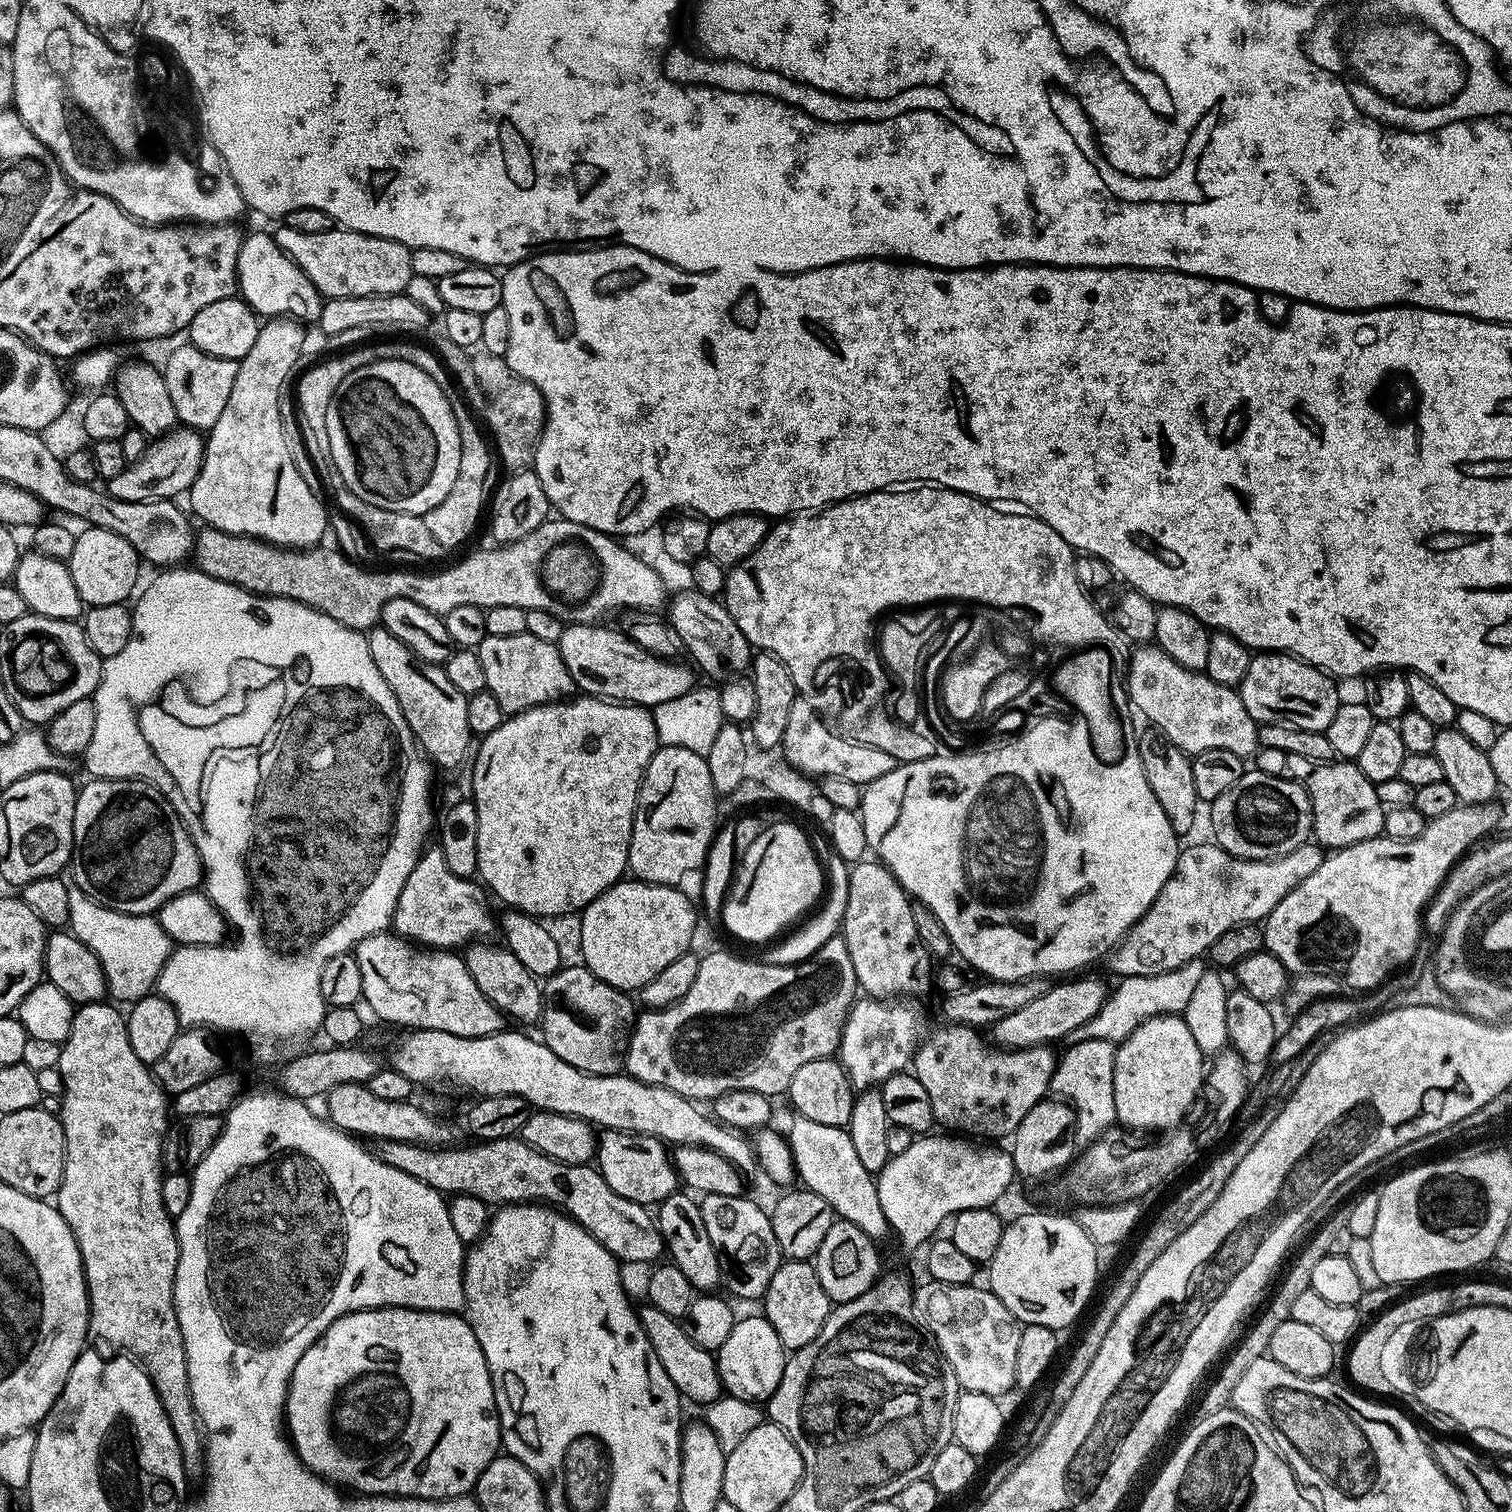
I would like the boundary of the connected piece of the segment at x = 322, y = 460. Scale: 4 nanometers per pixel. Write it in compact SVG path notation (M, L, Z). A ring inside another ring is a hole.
M376 344L370 348L356 348L353 352L346 353L345 356L336 356L333 360L328 360L325 364L316 364L309 372L302 373L300 381L296 384L296 404L300 407L298 428L300 432L308 429L308 437L302 440L302 447L308 451L308 456L312 459L311 467L316 472L324 468L324 472L319 476L319 479L322 484L328 487L329 494L336 499L336 504L345 512L345 517L360 516L362 498L358 498L352 493L352 489L346 486L346 482L342 480L342 474L338 474L336 458L330 454L330 438L326 432L326 406L330 402L338 382L342 382L345 369L353 368L353 365L359 365L370 358L381 356L408 357L408 360L412 360L413 363L427 368L428 372L432 372L433 376L436 376L436 380L440 381L440 384L447 389L452 404L455 404L456 417L454 422L458 422L458 438L462 450L462 458L458 466L458 478L454 481L450 494L446 494L446 498L442 498L442 502L438 502L438 506L434 506L434 510L423 513L423 517L426 522L426 530L430 530L430 534L434 534L434 538L437 539L444 550L456 548L459 544L464 544L471 538L472 531L475 530L476 523L480 520L480 515L483 512L485 515L486 497L490 492L488 475L492 472L494 452L490 447L489 437L482 431L478 420L478 425L476 425L476 420L472 417L472 412L468 409L468 404L456 382L448 373L447 366L430 349L419 348L416 344ZM479 427L482 433L480 433Z

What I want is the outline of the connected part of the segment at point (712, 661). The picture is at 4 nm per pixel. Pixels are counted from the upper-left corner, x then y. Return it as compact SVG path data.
M695 590L687 591L678 593L673 600L671 597L666 616L674 630L678 630L678 638L682 638L685 653L689 657L692 655L691 663L701 673L704 671L706 675L713 676L716 679L713 681L716 682L747 673L753 660L754 649L742 634L742 630L738 630L738 622L730 618L728 609L717 597Z

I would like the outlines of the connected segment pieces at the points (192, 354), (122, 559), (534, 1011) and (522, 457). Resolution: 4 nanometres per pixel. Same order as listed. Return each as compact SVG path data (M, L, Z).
M181 342L162 364L166 390L174 402L176 419L183 427L197 430L211 430L214 422L222 415L230 390L234 390L234 378L238 378L239 360L214 358L192 344Z
M88 526L80 532L74 542L74 550L67 558L68 573L74 578L74 586L80 595L80 601L86 606L110 606L123 604L129 598L136 584L136 575L140 572L142 561L134 546L118 534L105 528Z
M473 942L463 949L462 955L474 982L478 982L478 990L482 990L488 1001L503 1012L509 1021L532 1024L541 1019L544 1011L541 981L532 976L530 970L526 970L526 966L522 966L522 962L518 962L508 948L495 948L492 942Z
M480 350L472 360L472 376L480 387L482 395L488 399L488 409L484 412L483 423L488 423L487 431L494 441L494 452L509 473L523 472L533 467L536 447L544 429L544 399L537 388L526 378L510 370L507 359Z

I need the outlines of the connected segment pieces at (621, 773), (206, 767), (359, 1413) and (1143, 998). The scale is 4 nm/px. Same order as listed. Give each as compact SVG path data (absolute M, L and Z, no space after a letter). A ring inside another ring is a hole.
M576 694L566 700L558 700L555 704L543 704L542 706L534 706L525 712L517 712L509 715L503 722L502 726L498 726L498 730L494 730L490 734L486 734L480 741L480 749L476 752L476 760L471 761L472 766L472 795L470 800L476 804L478 812L478 840L477 840L477 868L479 879L482 881L483 887L487 889L493 897L497 896L502 903L508 904L509 909L525 912L528 916L537 918L548 918L544 916L564 916L567 912L573 914L579 913L590 902L594 902L594 898L598 898L610 886L619 884L625 879L626 873L629 871L628 851L630 850L630 838L632 837L632 823L636 817L636 799L640 796L640 784L644 780L644 771L650 762L652 755L656 753L658 741L656 739L656 727L654 726L654 718L649 709L638 704L626 704L615 700L605 700L598 696L589 696L587 694Z
M172 566L157 571L160 573L149 582L140 601L134 604L130 642L102 664L100 685L94 693L94 738L90 738L90 746L82 753L82 761L88 767L89 777L147 780L172 803L184 825L195 830L192 841L205 870L203 891L228 921L231 931L237 932L233 944L177 947L166 966L162 966L155 991L174 1006L185 1029L217 1028L220 1032L237 1032L248 1043L258 1063L276 1066L282 1058L300 1055L307 1045L304 1043L308 1035L323 1025L326 1005L320 989L322 966L326 966L330 958L351 953L359 940L391 925L398 894L402 894L402 886L406 886L406 878L410 878L410 870L414 870L422 854L428 831L434 828L431 788L434 768L420 751L416 735L402 714L402 706L398 706L398 698L394 698L394 690L386 686L386 678L382 678L378 666L374 666L368 638L363 631L342 626L342 622L330 618L325 612L297 600L257 596L236 584L210 578L210 574L189 568Z
M365 1308L363 1312L348 1312L342 1318L338 1318L312 1343L310 1350L306 1350L306 1354L302 1354L302 1358L298 1358L298 1366L294 1366L292 1377L288 1383L288 1396L284 1399L283 1419L286 1421L286 1432L296 1450L296 1455L312 1471L312 1475L323 1476L325 1480L336 1486L345 1484L346 1487L353 1488L351 1490L353 1493L366 1496L407 1496L413 1500L449 1500L455 1496L467 1496L475 1489L482 1470L486 1470L488 1463L498 1455L502 1448L500 1415L496 1409L490 1370L486 1366L486 1354L482 1354L482 1346L478 1346L478 1338L474 1338L474 1330L468 1325L467 1319L454 1312L423 1312L417 1308Z
M1203 959L1191 960L1186 962L1186 966L1178 966L1178 970L1166 970L1166 974L1123 977L1117 983L1120 985L1109 991L1098 1014L1090 1018L1085 1025L1075 1027L1068 1034L1067 1043L1077 1044L1087 1040L1101 1040L1117 1045L1121 1044L1139 1024L1150 1018L1183 1014L1198 981L1206 971L1206 964L1204 964Z

